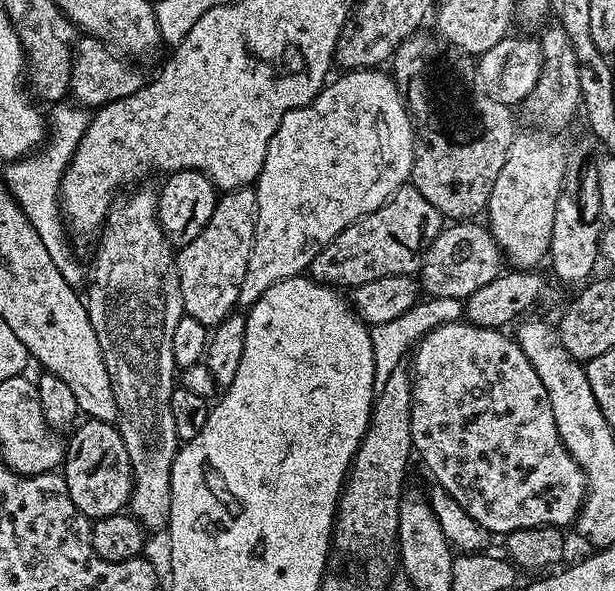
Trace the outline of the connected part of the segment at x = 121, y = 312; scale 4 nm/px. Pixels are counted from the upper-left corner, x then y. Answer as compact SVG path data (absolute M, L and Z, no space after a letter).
M118 196L109 208L109 214L105 217L105 223L101 226L99 236L96 238L97 254L93 257L93 282L89 285L89 297L87 293L87 308L91 327L95 327L95 339L99 339L99 351L103 355L103 363L107 369L107 375L111 381L111 391L115 393L113 402L117 404L120 417L120 431L123 443L127 447L129 466L133 472L133 490L129 496L128 512L141 522L141 526L147 531L153 529L164 530L169 523L169 512L171 511L171 463L179 448L179 442L175 435L175 421L171 419L171 395L175 388L175 362L173 350L177 336L177 325L183 319L185 308L179 291L179 279L177 278L177 266L175 264L175 249L171 244L161 225L157 222L157 198L150 197L124 197Z

